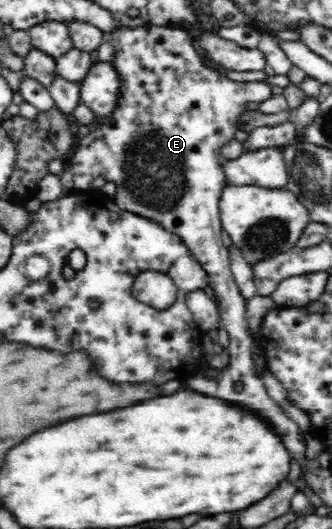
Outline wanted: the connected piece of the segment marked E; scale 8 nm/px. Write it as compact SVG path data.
M148 22L148 26L116 26L116 30L106 30L104 38L114 46L116 54L116 74L119 76L119 92L116 93L115 107L110 113L99 117L99 125L95 126L87 136L76 143L70 159L69 170L73 174L74 188L87 189L97 177L104 176L107 182L116 182L116 206L122 210L133 212L152 219L160 227L175 235L188 247L193 258L202 266L208 275L210 288L216 296L216 305L220 310L220 328L228 330L230 366L224 370L212 370L210 374L198 372L190 378L190 388L202 392L212 398L228 400L234 406L242 406L252 410L256 416L266 420L280 436L282 444L288 452L300 462L304 462L305 434L297 422L294 422L278 406L275 400L266 394L265 384L256 374L256 364L252 356L252 335L246 322L247 301L242 297L229 266L229 250L222 243L222 224L219 223L219 196L226 185L224 160L220 158L220 148L228 144L238 130L238 122L242 112L246 112L246 104L263 102L272 98L271 85L265 81L234 82L222 76L218 70L208 66L206 58L194 50L192 37L194 33L185 32L171 26L156 26Z

